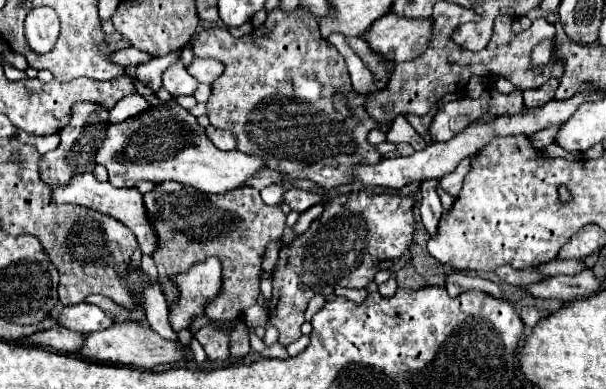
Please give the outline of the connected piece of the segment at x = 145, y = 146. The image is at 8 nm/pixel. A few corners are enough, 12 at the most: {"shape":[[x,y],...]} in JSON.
{"shape":[[179,107],[111,125],[97,151],[113,187],[177,181],[233,191],[265,169],[215,149]]}

